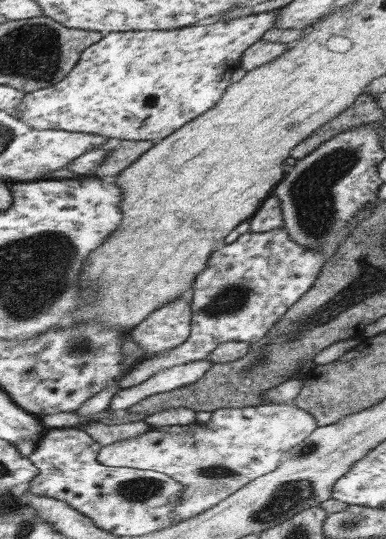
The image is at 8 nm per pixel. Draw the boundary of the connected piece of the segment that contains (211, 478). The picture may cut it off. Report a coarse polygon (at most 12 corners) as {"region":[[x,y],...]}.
{"region":[[295,403],[219,408],[104,446],[111,467],[159,471],[211,510],[313,435]]}

